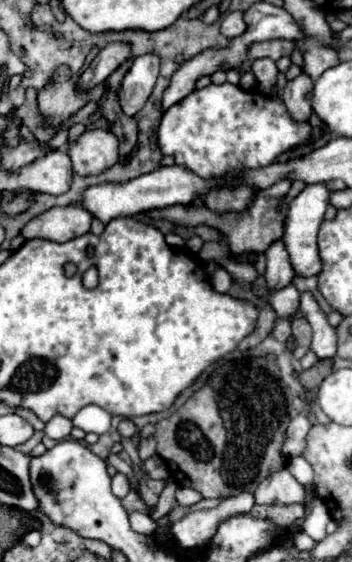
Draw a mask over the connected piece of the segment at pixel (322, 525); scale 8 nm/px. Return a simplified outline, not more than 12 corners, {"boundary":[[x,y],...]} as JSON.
{"boundary":[[314,498],[302,530],[314,542],[324,540],[332,520],[326,504]]}

